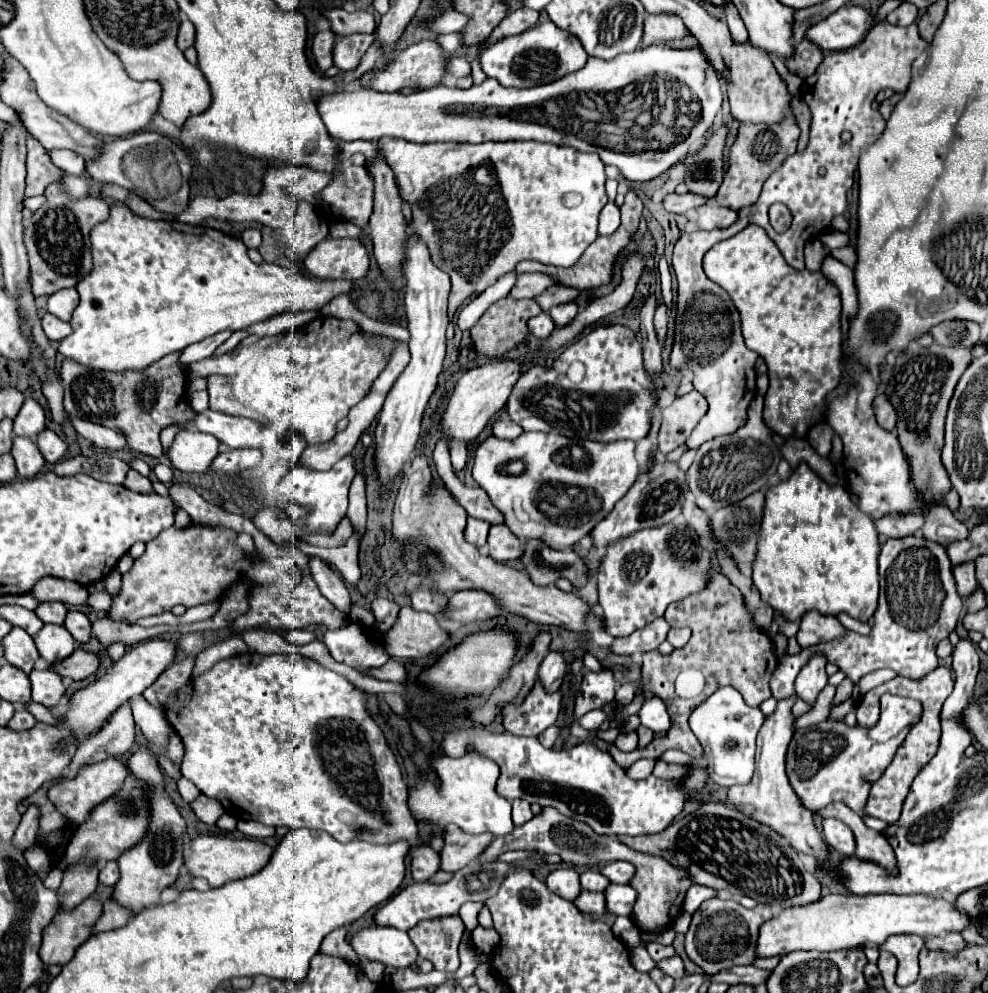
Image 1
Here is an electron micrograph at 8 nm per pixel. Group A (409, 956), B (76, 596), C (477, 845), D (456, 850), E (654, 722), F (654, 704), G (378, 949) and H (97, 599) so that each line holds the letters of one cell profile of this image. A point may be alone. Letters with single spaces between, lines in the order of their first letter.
A G
B
C D
E F
H

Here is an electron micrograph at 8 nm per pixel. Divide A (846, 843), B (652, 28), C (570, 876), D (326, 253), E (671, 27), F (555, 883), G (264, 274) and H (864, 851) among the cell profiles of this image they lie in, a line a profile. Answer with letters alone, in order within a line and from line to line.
A
B E
C F
D
G
H

